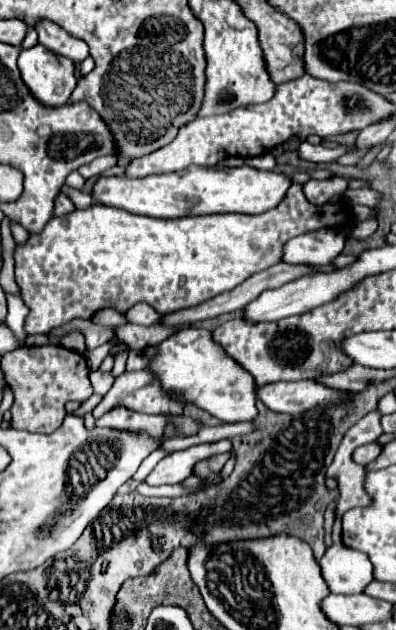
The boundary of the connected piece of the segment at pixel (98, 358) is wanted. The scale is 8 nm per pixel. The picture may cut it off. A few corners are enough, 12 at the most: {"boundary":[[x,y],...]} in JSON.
{"boundary":[[111,338],[85,354],[89,370],[97,370],[103,358],[121,342]]}

